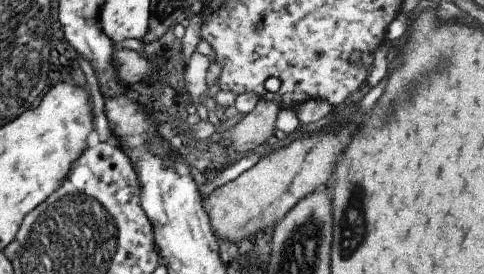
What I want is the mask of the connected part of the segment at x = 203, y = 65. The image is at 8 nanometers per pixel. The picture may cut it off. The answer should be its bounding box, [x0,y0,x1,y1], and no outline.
[182,51,209,114]

